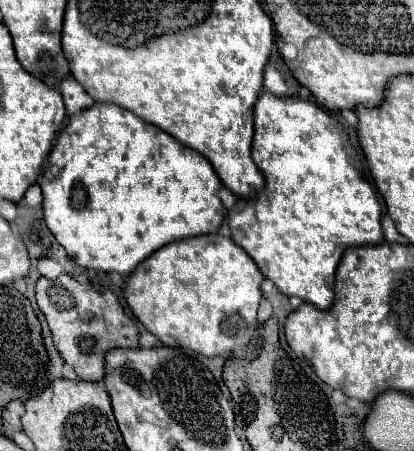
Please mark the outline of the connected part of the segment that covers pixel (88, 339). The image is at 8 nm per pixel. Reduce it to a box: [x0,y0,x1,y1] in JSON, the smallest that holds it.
[37,273,139,381]

